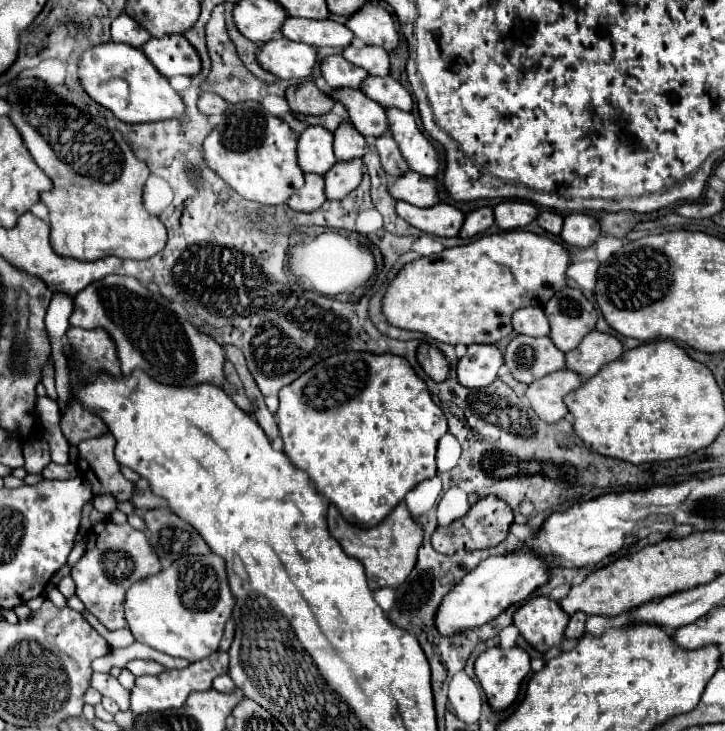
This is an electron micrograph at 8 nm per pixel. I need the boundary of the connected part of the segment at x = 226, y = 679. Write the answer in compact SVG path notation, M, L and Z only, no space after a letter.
M215 651L209 659L201 659L201 661L195 661L191 663L189 667L185 669L165 669L163 673L159 675L141 675L141 677L133 677L127 669L121 671L121 675L117 677L119 683L125 687L125 689L131 689L131 709L137 713L137 715L143 715L143 713L151 713L151 711L161 711L161 709L177 709L185 703L187 695L193 693L193 691L209 691L211 685L215 691L219 693L233 693L235 691L235 685L231 681L229 675L225 675L229 669L229 655L223 653L223 651Z

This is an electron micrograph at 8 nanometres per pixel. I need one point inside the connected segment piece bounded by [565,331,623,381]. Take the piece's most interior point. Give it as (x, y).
(597, 349)

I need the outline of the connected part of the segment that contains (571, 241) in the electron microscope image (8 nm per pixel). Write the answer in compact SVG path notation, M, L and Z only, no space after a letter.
M569 213L565 217L565 225L561 231L563 243L571 247L587 249L597 241L599 235L601 235L601 229L595 217L585 215L585 213Z

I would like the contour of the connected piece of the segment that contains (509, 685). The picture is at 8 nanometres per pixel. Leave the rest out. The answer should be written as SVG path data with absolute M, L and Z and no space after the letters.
M493 647L477 657L475 677L479 679L493 713L501 713L513 705L521 681L529 671L529 655L519 647Z

